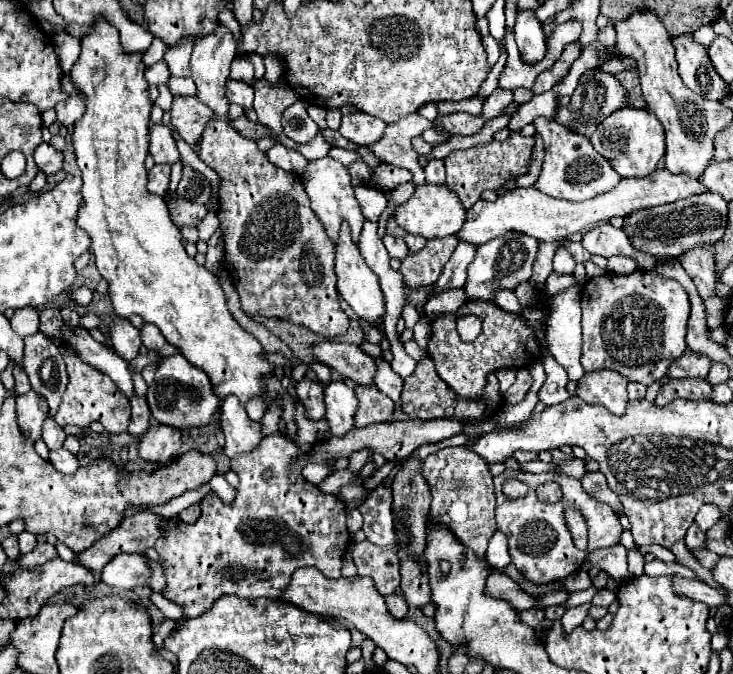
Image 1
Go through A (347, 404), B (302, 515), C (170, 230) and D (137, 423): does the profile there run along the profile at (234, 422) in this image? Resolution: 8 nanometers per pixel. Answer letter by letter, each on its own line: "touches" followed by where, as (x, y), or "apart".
A: apart
B: touches (248, 451)
C: touches (236, 398)
D: apart

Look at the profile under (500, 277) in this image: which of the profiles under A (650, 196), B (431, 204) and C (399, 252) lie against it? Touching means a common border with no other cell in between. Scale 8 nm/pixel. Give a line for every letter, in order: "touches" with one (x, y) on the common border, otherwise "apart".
A: touches (506, 234)
B: apart
C: apart

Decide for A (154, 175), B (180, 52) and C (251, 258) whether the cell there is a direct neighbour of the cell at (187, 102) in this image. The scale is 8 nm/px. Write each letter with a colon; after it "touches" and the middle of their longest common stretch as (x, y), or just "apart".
A: apart
B: apart
C: touches (210, 119)

